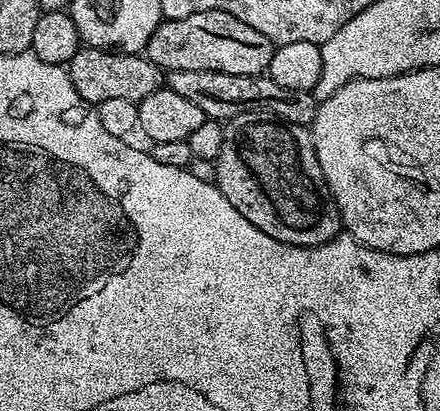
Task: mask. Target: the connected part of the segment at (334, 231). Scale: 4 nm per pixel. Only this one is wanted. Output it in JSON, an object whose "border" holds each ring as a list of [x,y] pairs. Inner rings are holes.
{"border":[[[241,114],[229,119],[224,126],[224,144],[220,156],[214,162],[218,191],[260,232],[268,232],[272,240],[280,240],[293,246],[319,246],[333,242],[343,233],[342,217],[336,200],[324,180],[320,160],[316,156],[314,141],[309,129],[284,122],[280,118],[265,114]]]}

